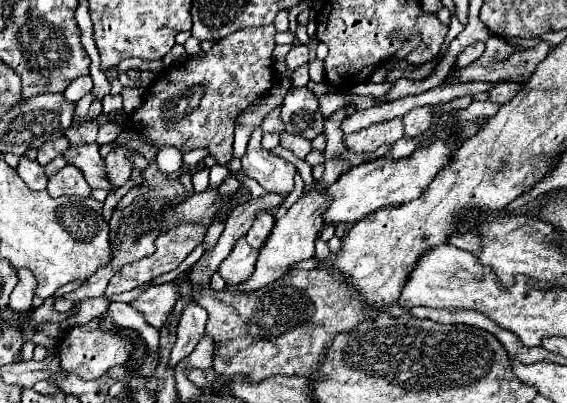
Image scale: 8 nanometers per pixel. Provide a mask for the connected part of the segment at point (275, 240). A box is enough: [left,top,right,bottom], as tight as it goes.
[228,188,322,292]

